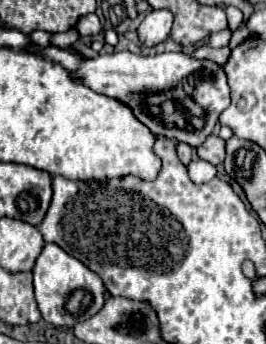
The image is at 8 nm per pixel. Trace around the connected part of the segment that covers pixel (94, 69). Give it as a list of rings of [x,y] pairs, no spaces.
[[[50,45],[42,51],[42,57],[64,65],[76,77],[82,77],[92,91],[128,103],[134,115],[154,135],[188,145],[204,143],[204,139],[212,133],[218,115],[230,105],[230,89],[222,65],[198,61],[180,51],[162,55],[134,55],[130,51],[118,51],[112,55],[98,55],[94,59],[80,59],[70,49]]]

